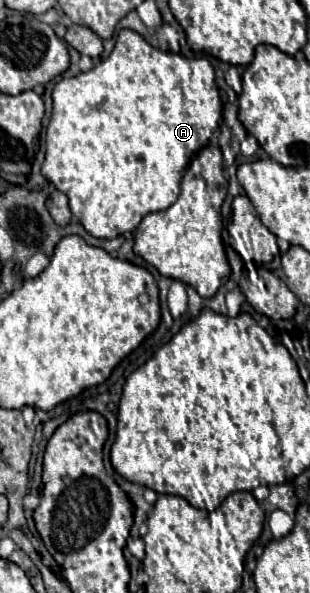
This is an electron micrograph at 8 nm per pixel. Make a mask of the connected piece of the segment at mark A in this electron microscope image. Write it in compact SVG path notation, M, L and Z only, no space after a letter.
M120 30L116 38L116 46L112 54L102 60L98 66L94 66L88 72L82 72L74 78L62 78L52 92L54 98L54 110L52 118L46 130L46 160L42 164L42 174L60 190L68 196L70 200L70 210L78 218L78 222L86 228L88 234L96 238L116 238L120 234L136 230L136 226L142 222L142 218L150 212L158 212L168 208L170 204L176 202L180 194L180 180L190 164L190 160L196 156L196 152L210 144L210 138L218 130L218 122L222 118L222 100L218 86L214 82L214 68L206 58L186 58L180 53L162 52L158 48L152 48L140 34L134 30Z

